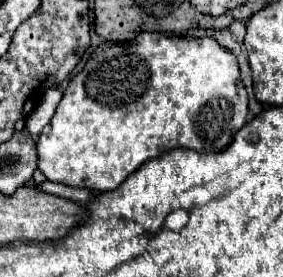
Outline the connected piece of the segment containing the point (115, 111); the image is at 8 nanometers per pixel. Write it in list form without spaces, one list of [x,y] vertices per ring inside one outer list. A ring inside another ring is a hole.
[[[141,32],[137,38],[157,38],[157,42],[153,46],[137,46],[137,40],[127,44],[109,44],[107,48],[97,48],[91,58],[87,60],[85,68],[71,78],[51,122],[45,126],[45,130],[41,132],[39,140],[37,140],[37,154],[39,154],[39,170],[47,176],[47,180],[51,182],[61,182],[67,186],[75,186],[75,188],[89,188],[89,190],[99,190],[99,192],[107,192],[107,190],[115,190],[119,184],[123,184],[123,180],[133,174],[141,164],[145,164],[151,158],[161,156],[167,150],[175,150],[175,148],[191,148],[195,152],[201,150],[213,150],[213,152],[221,152],[225,150],[233,136],[237,134],[237,130],[241,130],[241,126],[245,124],[247,118],[247,92],[245,86],[239,78],[239,64],[237,58],[221,48],[217,44],[215,38],[177,38],[177,36],[165,36],[165,34],[157,34],[157,32]]]

